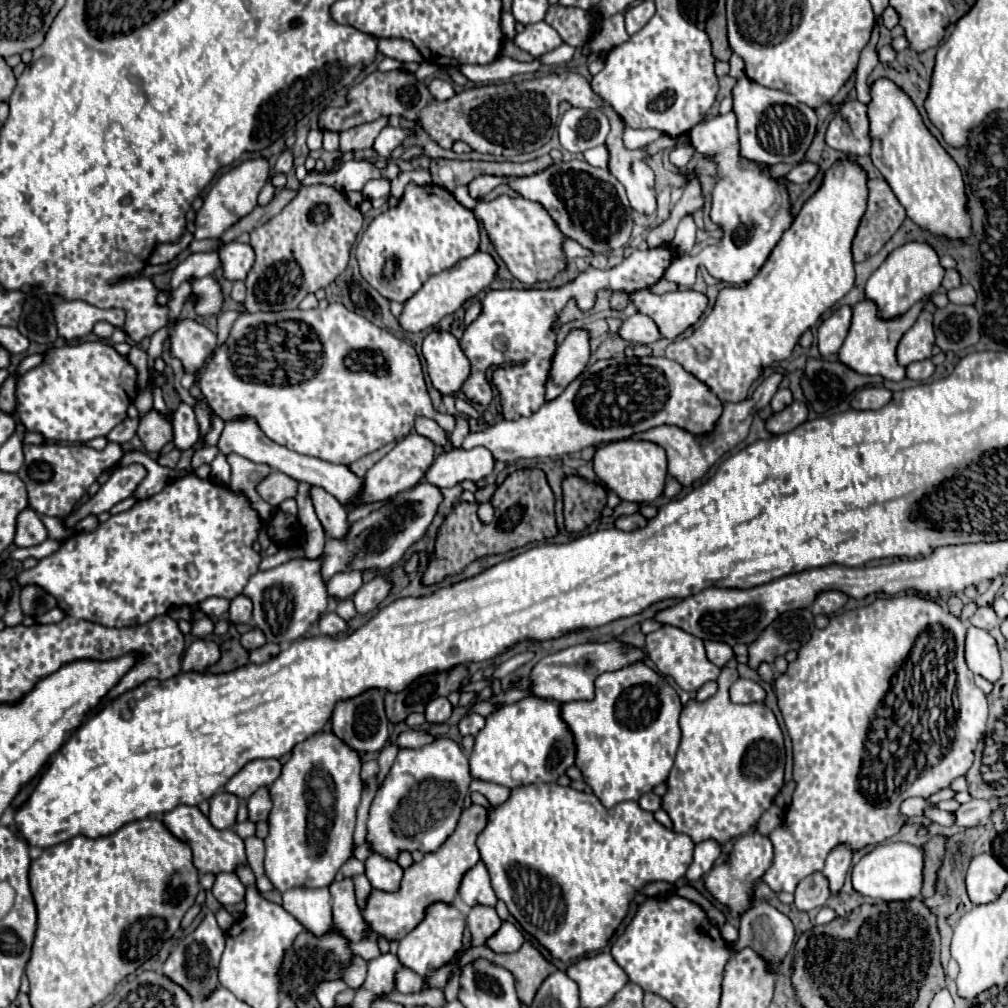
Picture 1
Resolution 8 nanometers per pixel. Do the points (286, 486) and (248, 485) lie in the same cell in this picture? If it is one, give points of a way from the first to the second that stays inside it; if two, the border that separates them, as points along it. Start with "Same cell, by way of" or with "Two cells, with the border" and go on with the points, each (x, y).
Two cells, with the border (271, 470), (271, 473), (258, 485), (257, 490), (259, 496), (265, 502), (268, 502), (273, 508), (275, 508)

